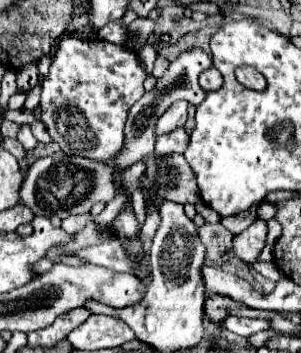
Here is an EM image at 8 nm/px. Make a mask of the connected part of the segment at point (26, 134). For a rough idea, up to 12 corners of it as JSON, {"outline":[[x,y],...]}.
{"outline":[[21,125],[17,139],[26,150],[38,143],[28,125]]}

